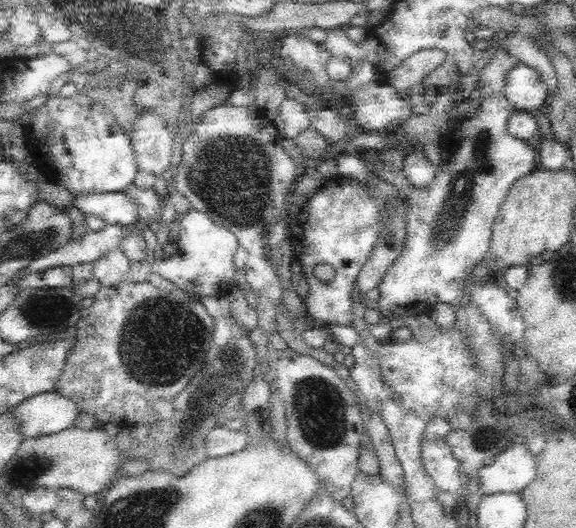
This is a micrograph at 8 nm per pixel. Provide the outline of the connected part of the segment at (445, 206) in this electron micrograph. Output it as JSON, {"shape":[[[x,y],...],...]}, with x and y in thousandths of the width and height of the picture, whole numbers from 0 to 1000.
{"shape":[[[873,172],[870,174],[856,174],[856,178],[845,178],[842,186],[839,186],[839,193],[835,193],[835,199],[832,205],[828,205],[828,212],[814,223],[813,220],[797,222],[795,225],[785,223],[780,235],[780,246],[776,246],[776,252],[771,259],[771,273],[764,277],[764,292],[766,292],[766,307],[762,307],[762,318],[757,322],[755,337],[748,343],[748,348],[743,348],[740,354],[727,356],[722,352],[717,352],[703,335],[700,328],[700,305],[703,299],[703,290],[708,284],[707,273],[684,273],[682,277],[674,277],[665,286],[655,290],[655,301],[665,309],[661,311],[661,320],[655,322],[653,318],[646,318],[649,331],[653,333],[665,333],[668,337],[668,343],[674,347],[682,348],[686,356],[689,356],[689,362],[693,364],[693,369],[700,369],[707,373],[707,383],[710,384],[710,394],[707,394],[707,405],[705,405],[705,462],[701,472],[696,475],[696,481],[686,491],[686,496],[679,500],[675,506],[675,511],[668,515],[668,523],[665,523],[665,530],[661,532],[661,538],[656,542],[660,561],[658,568],[655,570],[653,585],[661,591],[663,606],[675,606],[681,602],[703,602],[703,598],[719,598],[726,600],[727,597],[733,597],[738,593],[738,587],[745,583],[745,580],[759,576],[759,572],[773,572],[776,576],[788,578],[792,587],[792,606],[788,610],[788,623],[793,629],[799,629],[799,636],[809,644],[809,650],[818,657],[821,674],[825,676],[825,682],[832,688],[833,703],[839,705],[839,723],[835,723],[835,731],[830,733],[830,756],[845,756],[845,758],[859,758],[859,754],[866,754],[873,750],[875,744],[880,744],[875,725],[873,725],[873,714],[877,710],[877,693],[880,693],[878,686],[873,686],[877,682],[875,667],[868,659],[868,644],[865,640],[859,640],[856,636],[856,631],[851,627],[851,614],[844,610],[844,606],[839,602],[839,597],[830,591],[826,585],[826,580],[819,580],[816,576],[816,570],[804,568],[804,542],[807,534],[813,530],[814,523],[818,523],[821,509],[828,502],[839,502],[840,500],[840,489],[844,483],[844,477],[851,470],[851,456],[854,451],[854,438],[859,415],[863,413],[865,402],[868,400],[870,384],[877,379],[877,373],[880,371],[884,358],[887,352],[891,352],[891,347],[896,341],[901,341],[905,337],[910,337],[911,333],[917,333],[918,330],[924,330],[932,320],[932,295],[936,294],[936,288],[929,282],[934,282],[925,273],[917,273],[911,265],[899,265],[896,259],[891,259],[887,254],[884,254],[880,244],[880,227],[884,227],[884,220],[891,216],[894,210],[891,199],[880,191],[880,186],[877,184],[877,178]]]}

